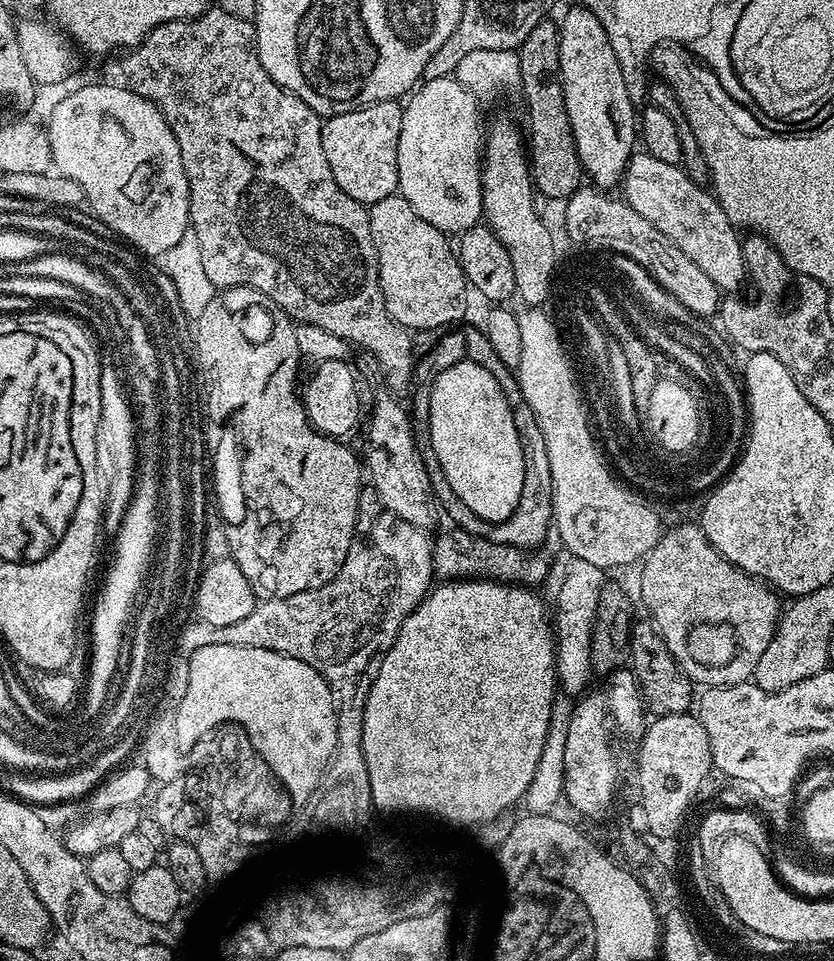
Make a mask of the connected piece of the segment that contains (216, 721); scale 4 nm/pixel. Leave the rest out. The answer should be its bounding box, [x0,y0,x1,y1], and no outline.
[173,644,338,805]

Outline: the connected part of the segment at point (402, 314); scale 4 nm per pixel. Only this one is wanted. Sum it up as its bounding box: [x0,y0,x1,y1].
[368,195,468,330]

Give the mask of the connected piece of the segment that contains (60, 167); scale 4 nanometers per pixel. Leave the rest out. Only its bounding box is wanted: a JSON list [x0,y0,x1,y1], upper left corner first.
[46,84,190,258]

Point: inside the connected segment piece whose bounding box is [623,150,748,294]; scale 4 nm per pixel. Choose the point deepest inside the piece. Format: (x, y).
(690, 216)

